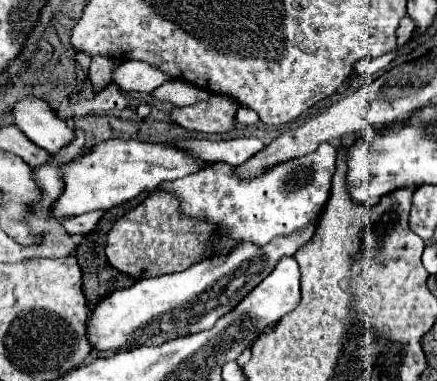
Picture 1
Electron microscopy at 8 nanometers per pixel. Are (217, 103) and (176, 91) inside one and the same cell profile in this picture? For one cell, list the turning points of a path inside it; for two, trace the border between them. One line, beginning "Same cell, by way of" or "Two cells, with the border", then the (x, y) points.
Two cells, with the border (175, 107), (182, 107), (190, 104), (195, 104), (196, 102), (201, 102), (202, 100), (209, 98), (209, 93)

